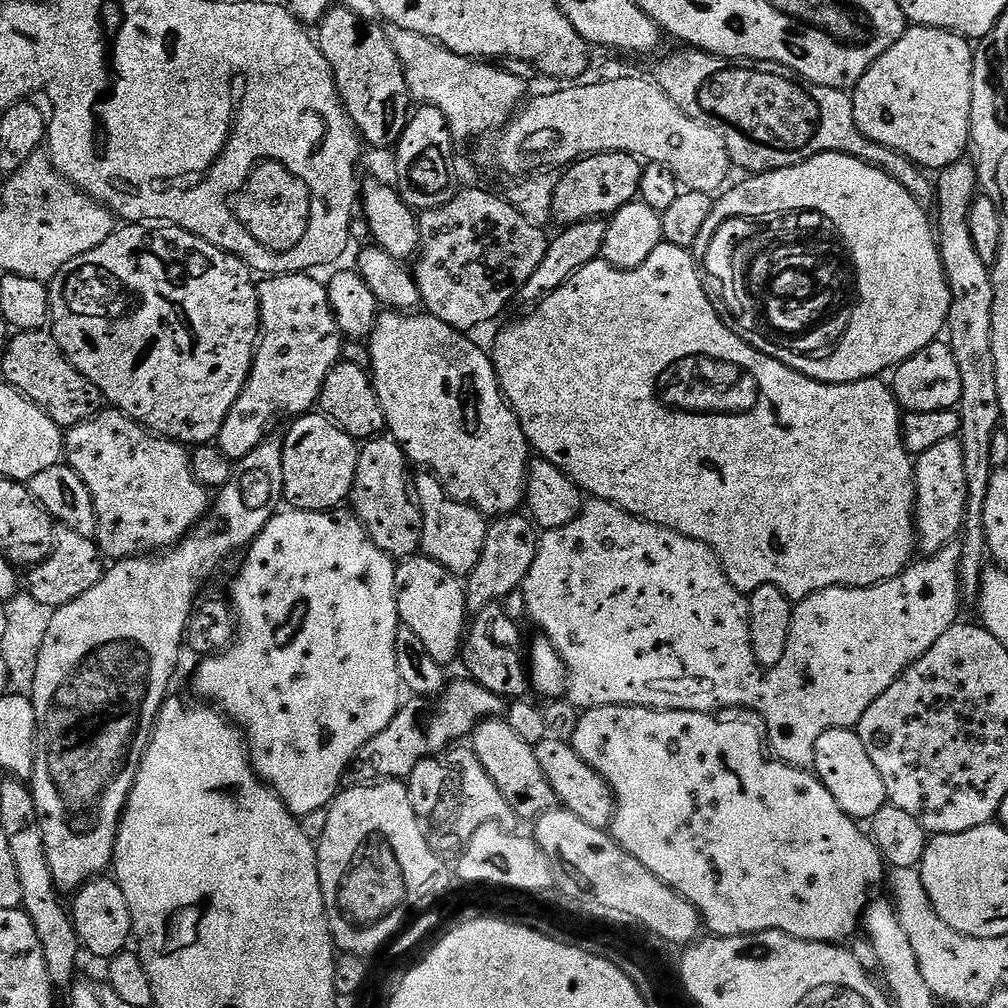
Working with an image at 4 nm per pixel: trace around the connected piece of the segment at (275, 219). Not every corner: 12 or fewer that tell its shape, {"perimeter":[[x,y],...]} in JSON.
{"perimeter":[[278,158],[259,159],[230,203],[256,249],[307,239],[314,198]]}

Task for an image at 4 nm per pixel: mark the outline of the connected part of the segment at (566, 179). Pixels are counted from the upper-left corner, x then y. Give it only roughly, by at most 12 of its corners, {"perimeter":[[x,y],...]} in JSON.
{"perimeter":[[629,152],[581,156],[559,173],[552,220],[610,218],[639,197]]}

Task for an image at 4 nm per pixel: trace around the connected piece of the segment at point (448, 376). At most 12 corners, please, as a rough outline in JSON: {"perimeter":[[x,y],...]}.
{"perimeter":[[379,313],[393,440],[488,518],[526,500],[530,445],[492,357]]}

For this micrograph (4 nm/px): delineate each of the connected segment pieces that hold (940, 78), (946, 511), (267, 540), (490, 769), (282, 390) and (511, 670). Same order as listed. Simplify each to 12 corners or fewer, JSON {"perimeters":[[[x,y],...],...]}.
{"perimeters":[[[909,27],[851,89],[924,170],[970,148],[973,45]],[[959,439],[915,457],[916,538],[953,543],[968,505]],[[277,511],[196,692],[302,818],[402,705],[396,565]],[[507,719],[481,721],[470,747],[513,817],[557,807],[535,747]],[[259,281],[260,338],[218,437],[239,462],[317,407],[342,335],[327,287]],[[501,605],[472,620],[460,660],[503,700],[529,691],[520,632]]]}

